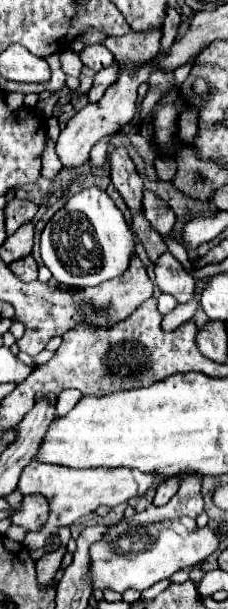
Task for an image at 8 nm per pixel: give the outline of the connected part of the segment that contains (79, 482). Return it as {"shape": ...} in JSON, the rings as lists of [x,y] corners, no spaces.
{"shape":[[[29,462],[19,478],[19,490],[21,494],[43,494],[50,505],[50,515],[44,527],[39,532],[28,532],[25,538],[25,547],[29,550],[47,546],[53,536],[57,536],[59,528],[71,526],[75,520],[81,516],[97,510],[99,506],[109,506],[115,508],[129,498],[143,496],[153,484],[161,484],[163,476],[153,476],[153,474],[143,474],[137,470],[129,468],[93,468],[93,470],[75,470],[75,468],[65,468],[65,466],[55,466],[55,464],[39,464],[39,462]]]}

